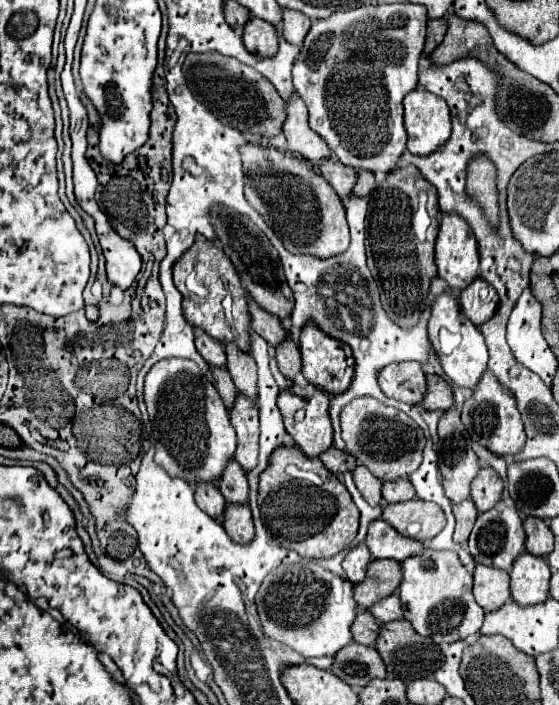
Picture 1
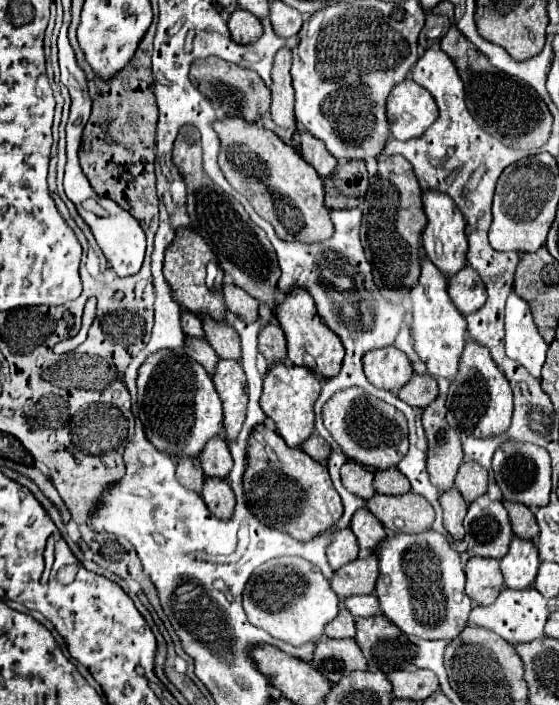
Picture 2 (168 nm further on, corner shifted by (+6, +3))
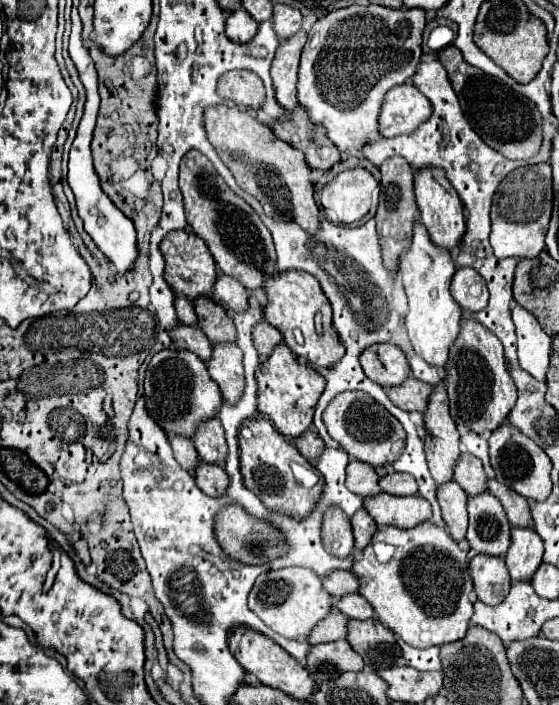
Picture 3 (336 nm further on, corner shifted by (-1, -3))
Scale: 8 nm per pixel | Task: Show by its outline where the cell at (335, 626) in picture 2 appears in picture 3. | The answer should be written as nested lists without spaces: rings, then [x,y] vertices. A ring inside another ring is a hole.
[[[330,612],[314,630],[310,632],[310,638],[306,638],[308,644],[320,644],[320,642],[334,642],[340,638],[346,638],[346,622],[348,618],[340,612]]]

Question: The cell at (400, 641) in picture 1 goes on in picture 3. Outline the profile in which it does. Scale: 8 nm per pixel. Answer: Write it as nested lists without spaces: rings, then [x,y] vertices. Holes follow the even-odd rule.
[[[376,618],[348,620],[346,640],[372,668],[394,666],[402,654],[396,644],[394,632],[382,626]]]

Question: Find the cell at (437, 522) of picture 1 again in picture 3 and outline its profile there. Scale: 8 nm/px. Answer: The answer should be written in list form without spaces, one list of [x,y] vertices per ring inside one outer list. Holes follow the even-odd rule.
[[[380,492],[376,496],[364,498],[364,508],[378,526],[392,524],[398,528],[412,528],[432,518],[432,508],[422,496],[400,498]]]

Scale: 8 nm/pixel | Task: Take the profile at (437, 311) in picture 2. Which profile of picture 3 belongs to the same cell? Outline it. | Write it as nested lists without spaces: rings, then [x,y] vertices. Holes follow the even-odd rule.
[[[414,222],[410,248],[400,256],[398,270],[402,274],[404,290],[408,296],[408,314],[406,314],[406,330],[410,342],[420,358],[424,358],[434,368],[444,368],[448,362],[448,350],[454,344],[460,332],[462,308],[450,294],[450,282],[456,272],[454,260],[448,250],[438,248],[424,228],[422,222]]]

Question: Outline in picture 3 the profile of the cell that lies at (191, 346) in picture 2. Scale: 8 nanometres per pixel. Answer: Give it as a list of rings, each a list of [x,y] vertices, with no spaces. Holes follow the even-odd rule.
[[[178,322],[178,326],[174,326],[174,330],[170,330],[170,338],[178,350],[190,350],[190,352],[198,354],[204,362],[212,356],[212,344],[206,338],[206,334],[202,334],[200,326],[186,326],[186,324]]]

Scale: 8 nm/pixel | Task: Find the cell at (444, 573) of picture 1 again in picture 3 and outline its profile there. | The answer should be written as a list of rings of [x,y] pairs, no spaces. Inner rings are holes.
[[[422,522],[410,530],[396,526],[378,528],[366,548],[362,560],[352,562],[352,572],[360,582],[360,594],[374,608],[376,618],[414,648],[442,646],[464,638],[472,618],[472,578],[468,572],[468,556],[458,542],[434,522]]]

